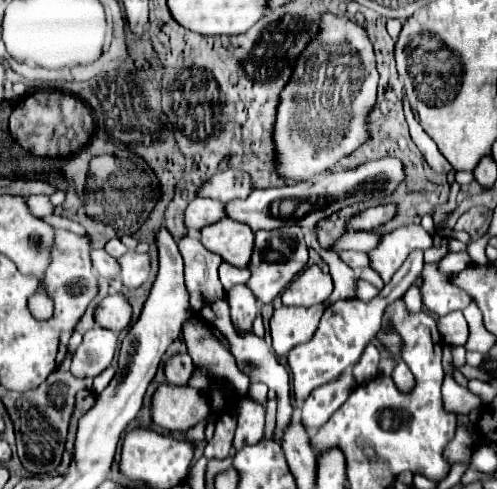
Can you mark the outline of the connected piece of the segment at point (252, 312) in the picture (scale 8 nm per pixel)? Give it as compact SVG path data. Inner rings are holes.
M236 285L228 291L228 303L230 303L234 325L242 331L250 331L258 311L258 305L256 305L258 301L254 293L246 285Z

